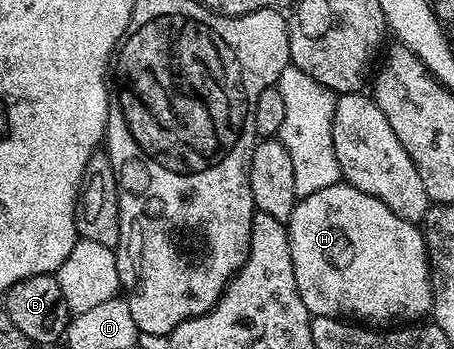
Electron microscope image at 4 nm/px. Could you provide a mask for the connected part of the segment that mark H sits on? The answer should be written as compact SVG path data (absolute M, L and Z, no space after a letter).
M345 183L324 187L324 191L316 191L295 204L288 232L292 238L296 287L311 315L353 319L358 323L398 321L403 317L403 322L418 323L433 310L434 288L430 286L430 263L421 228L415 222L401 219L374 196Z

